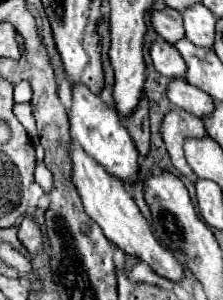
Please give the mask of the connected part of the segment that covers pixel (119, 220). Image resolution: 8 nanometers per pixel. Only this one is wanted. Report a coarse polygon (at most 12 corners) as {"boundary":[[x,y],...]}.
{"boundary":[[68,142],[86,214],[168,280],[180,262],[152,236],[118,178]]}

